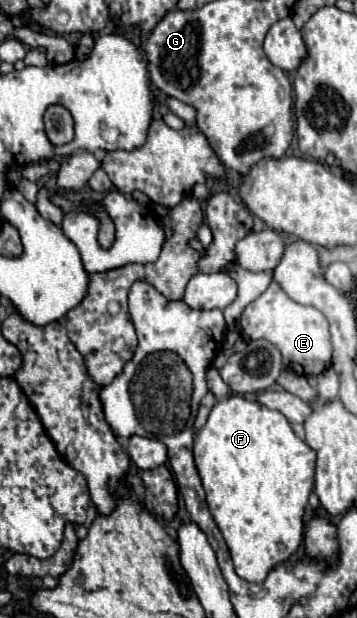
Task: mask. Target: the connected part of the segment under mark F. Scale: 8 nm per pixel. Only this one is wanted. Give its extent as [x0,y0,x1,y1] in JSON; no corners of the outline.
[194,396,316,582]

